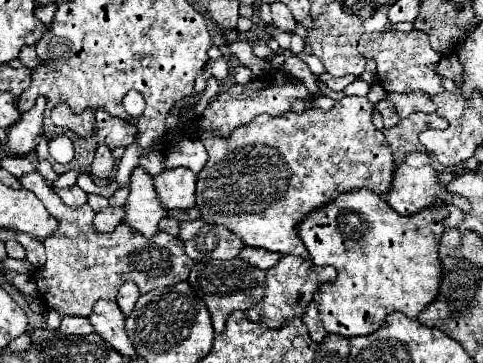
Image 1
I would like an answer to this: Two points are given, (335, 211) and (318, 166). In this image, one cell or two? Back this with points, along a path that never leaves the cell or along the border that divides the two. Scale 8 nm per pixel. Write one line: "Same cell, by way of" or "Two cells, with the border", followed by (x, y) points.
Two cells, with the border (298, 225), (313, 211), (319, 210), (321, 207), (335, 201), (336, 198), (340, 197), (340, 194), (361, 189), (370, 190)

